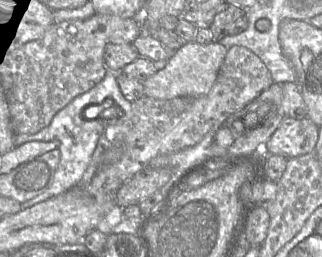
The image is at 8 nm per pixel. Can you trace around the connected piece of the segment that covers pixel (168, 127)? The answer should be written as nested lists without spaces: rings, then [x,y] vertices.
[[[232,46],[206,95],[167,100],[143,96],[131,103],[130,112],[106,120],[91,161],[75,187],[85,189],[95,199],[111,200],[119,187],[148,167],[153,158],[194,146],[220,116],[238,111],[273,83],[270,71],[256,54],[246,47]]]

